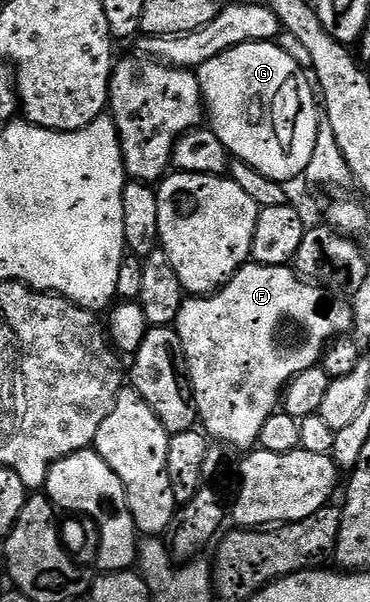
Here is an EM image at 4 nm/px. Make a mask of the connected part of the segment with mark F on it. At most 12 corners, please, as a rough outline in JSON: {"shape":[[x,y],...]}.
{"shape":[[290,265],[183,300],[198,420],[250,451],[354,309]]}

